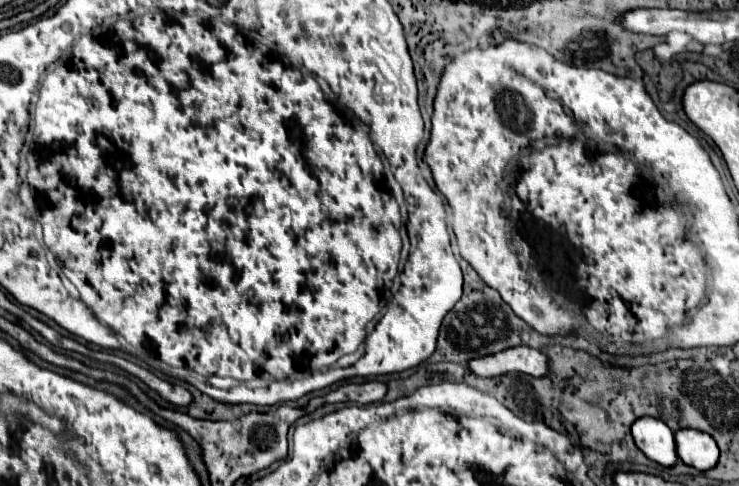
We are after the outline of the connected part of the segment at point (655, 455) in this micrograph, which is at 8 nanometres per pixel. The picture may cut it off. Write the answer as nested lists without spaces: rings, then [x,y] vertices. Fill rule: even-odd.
[[[640,417],[632,425],[632,435],[638,449],[642,449],[652,461],[666,467],[676,463],[678,455],[674,447],[674,433],[664,421],[658,421],[656,417]]]

